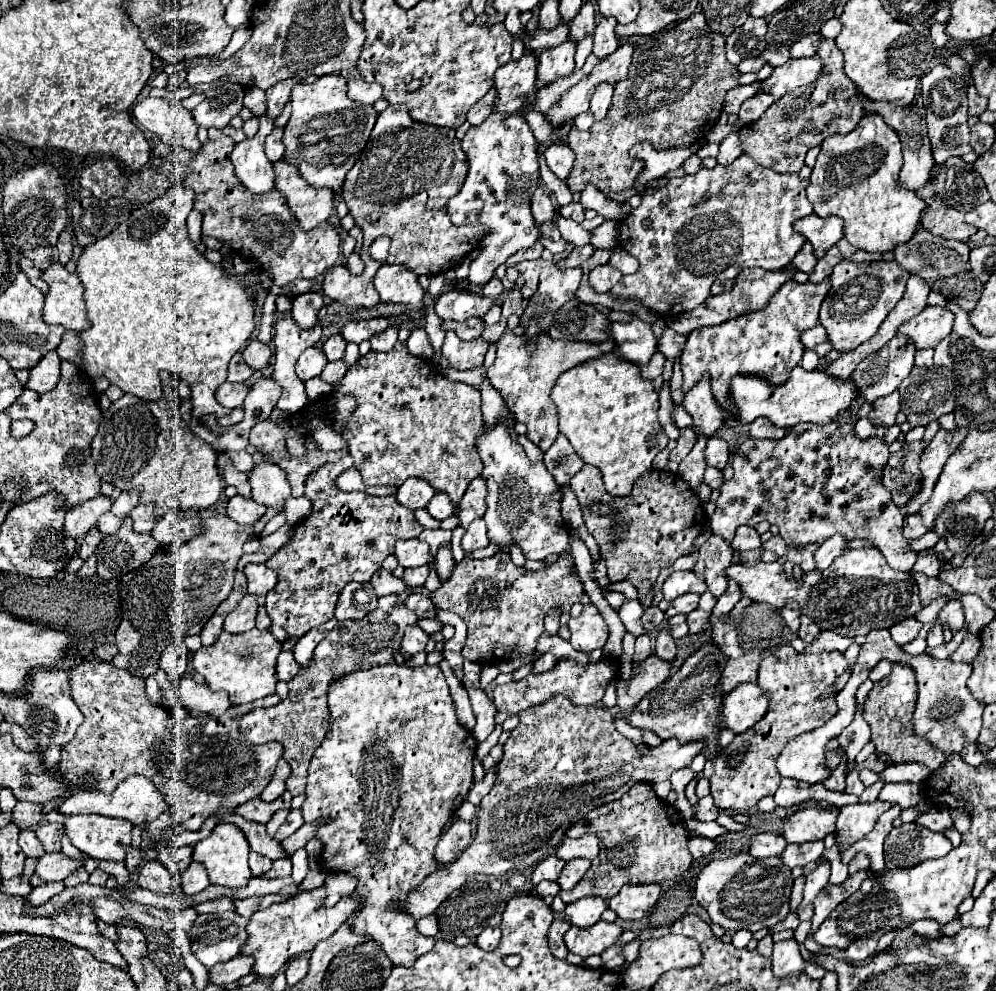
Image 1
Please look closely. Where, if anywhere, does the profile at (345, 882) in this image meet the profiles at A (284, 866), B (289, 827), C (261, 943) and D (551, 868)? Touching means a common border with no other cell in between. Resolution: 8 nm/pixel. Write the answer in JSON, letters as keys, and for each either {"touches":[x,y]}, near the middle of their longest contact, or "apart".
{"A":"apart","B":"apart","C":{"touches":[335,903]},"D":"apart"}

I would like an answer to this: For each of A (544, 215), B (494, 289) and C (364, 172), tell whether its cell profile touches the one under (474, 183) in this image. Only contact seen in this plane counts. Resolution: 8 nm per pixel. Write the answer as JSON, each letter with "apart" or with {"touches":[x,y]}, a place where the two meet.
{"A":{"touches":[531,207]},"B":{"touches":[488,280]},"C":{"touches":[456,193]}}

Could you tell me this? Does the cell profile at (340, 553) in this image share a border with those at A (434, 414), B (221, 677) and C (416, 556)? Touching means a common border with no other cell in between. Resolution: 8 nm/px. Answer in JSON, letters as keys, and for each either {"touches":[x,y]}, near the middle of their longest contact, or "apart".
{"A":{"touches":[352,458]},"B":{"touches":[274,636]},"C":{"touches":[401,539]}}

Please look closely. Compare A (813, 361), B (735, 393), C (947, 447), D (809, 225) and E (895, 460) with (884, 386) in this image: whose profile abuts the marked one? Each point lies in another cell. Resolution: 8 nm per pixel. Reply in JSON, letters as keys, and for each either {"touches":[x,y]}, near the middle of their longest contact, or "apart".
{"A":"apart","B":{"touches":[856,388]},"C":"apart","D":"apart","E":"apart"}

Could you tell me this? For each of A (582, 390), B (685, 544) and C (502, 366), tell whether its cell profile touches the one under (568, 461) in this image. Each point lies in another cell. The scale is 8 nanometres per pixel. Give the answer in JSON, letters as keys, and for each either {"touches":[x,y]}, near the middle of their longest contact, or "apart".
{"A":{"touches":[572,447]},"B":{"touches":[575,473]},"C":{"touches":[553,443]}}

